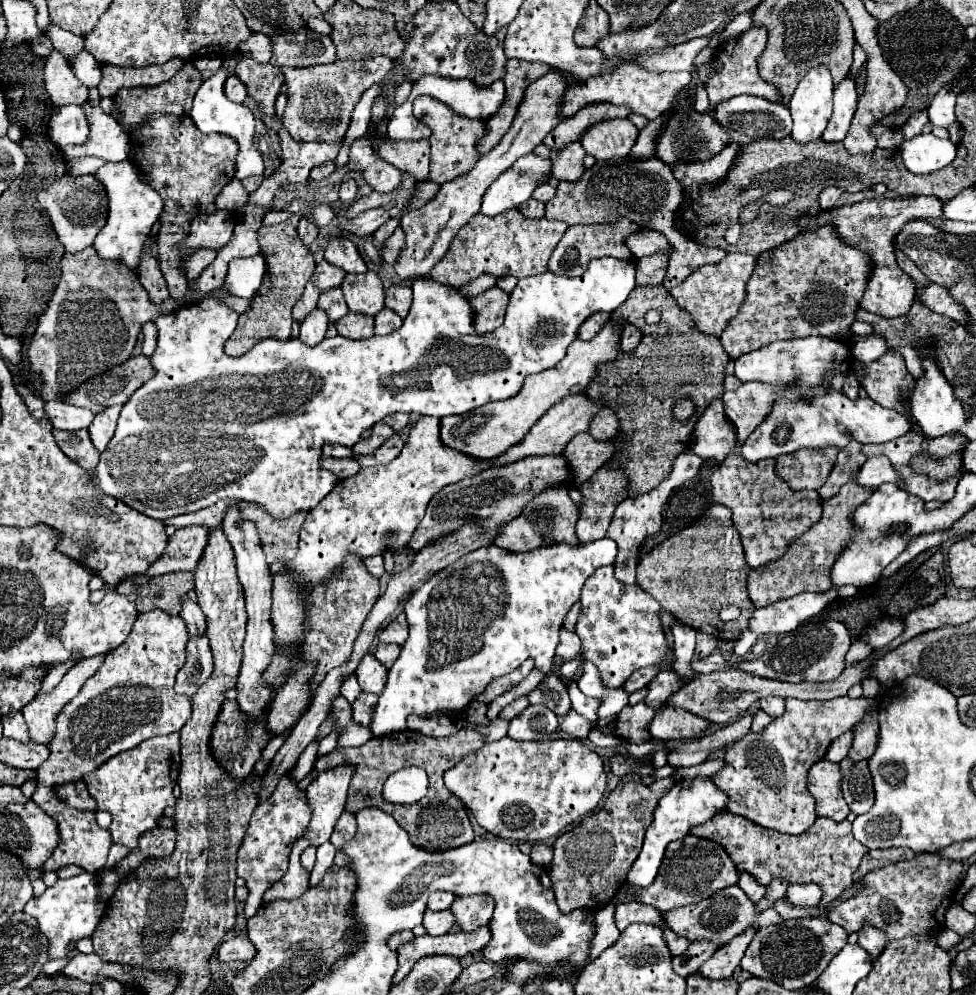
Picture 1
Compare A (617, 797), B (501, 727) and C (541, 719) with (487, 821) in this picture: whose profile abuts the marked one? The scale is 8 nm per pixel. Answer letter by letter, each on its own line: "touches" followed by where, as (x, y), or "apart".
A: touches (582, 818)
B: touches (498, 739)
C: touches (527, 740)

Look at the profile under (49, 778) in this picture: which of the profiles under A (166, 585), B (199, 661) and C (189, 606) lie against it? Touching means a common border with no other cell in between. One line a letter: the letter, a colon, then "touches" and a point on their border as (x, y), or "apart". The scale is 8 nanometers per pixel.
A: touches (160, 609)
B: touches (178, 671)
C: touches (185, 625)

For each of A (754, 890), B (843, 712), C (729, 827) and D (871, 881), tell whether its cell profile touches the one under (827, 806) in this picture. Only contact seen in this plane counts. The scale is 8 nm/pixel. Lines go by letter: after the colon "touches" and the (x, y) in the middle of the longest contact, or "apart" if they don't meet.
A: apart
B: touches (809, 790)
C: touches (831, 818)
D: apart

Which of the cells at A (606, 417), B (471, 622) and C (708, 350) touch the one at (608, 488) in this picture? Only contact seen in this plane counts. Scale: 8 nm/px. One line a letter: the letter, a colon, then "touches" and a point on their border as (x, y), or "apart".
A: apart
B: touches (591, 541)
C: touches (625, 475)

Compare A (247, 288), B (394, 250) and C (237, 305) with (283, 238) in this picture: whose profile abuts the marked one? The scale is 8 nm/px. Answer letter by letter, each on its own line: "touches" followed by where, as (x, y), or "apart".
A: touches (263, 274)
B: apart
C: touches (247, 308)

